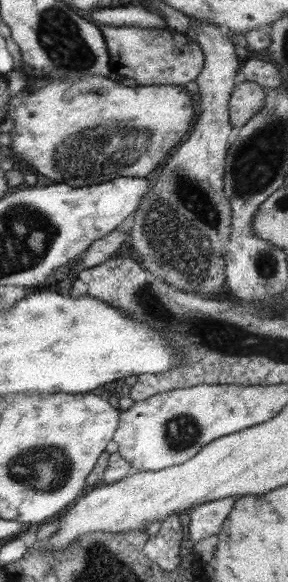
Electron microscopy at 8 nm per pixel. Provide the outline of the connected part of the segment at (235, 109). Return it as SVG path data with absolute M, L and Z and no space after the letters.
M252 82L236 84L229 99L229 121L242 127L266 105L266 89Z

